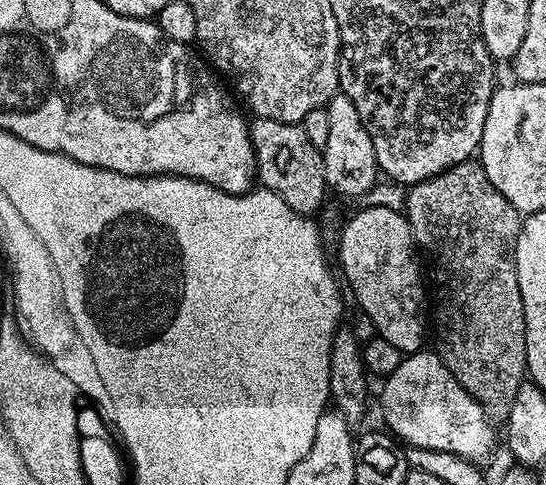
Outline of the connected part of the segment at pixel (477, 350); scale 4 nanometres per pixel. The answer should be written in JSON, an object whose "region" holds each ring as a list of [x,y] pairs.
{"region":[[[475,159],[457,163],[427,181],[412,185],[406,190],[406,193],[407,209],[405,208],[405,216],[411,228],[411,234],[415,237],[416,246],[424,254],[427,252],[431,256],[432,263],[435,264],[436,289],[433,289],[433,293],[434,296],[435,293],[439,296],[439,302],[436,305],[434,302],[433,305],[433,341],[435,337],[436,343],[439,344],[437,346],[439,358],[445,363],[445,367],[449,367],[453,379],[457,379],[457,383],[461,383],[461,387],[465,387],[465,391],[469,391],[469,395],[473,399],[477,399],[477,403],[481,403],[481,407],[487,412],[487,416],[491,418],[492,422],[506,422],[509,407],[513,407],[513,399],[517,396],[517,387],[521,387],[527,377],[525,307],[521,303],[521,287],[517,283],[517,267],[515,266],[515,248],[519,238],[521,214],[515,210],[513,203],[509,203],[509,199],[505,195],[501,195],[501,191],[497,191],[497,187],[493,187],[493,183],[489,183],[489,175],[485,175],[483,166]]]}

